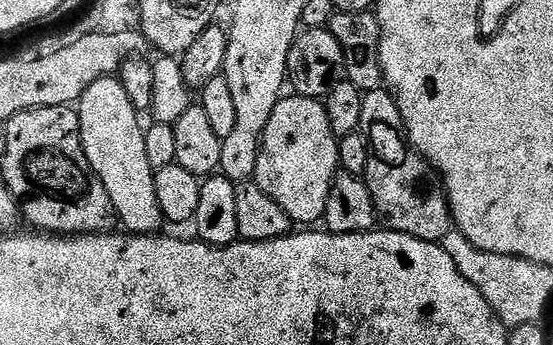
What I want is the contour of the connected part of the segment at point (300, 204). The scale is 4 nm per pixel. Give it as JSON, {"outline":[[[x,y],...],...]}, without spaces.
{"outline":[[[286,95],[271,110],[271,122],[267,122],[265,132],[261,135],[261,149],[252,179],[271,198],[271,202],[279,202],[279,207],[287,210],[294,225],[313,226],[324,221],[327,210],[327,198],[331,194],[331,182],[339,170],[337,158],[337,141],[339,137],[333,133],[329,121],[329,109],[320,99],[312,96]]]}

